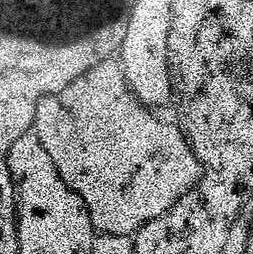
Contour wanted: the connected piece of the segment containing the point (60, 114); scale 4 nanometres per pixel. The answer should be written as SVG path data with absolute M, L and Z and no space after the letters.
M113 61L101 63L62 91L46 95L37 107L33 118L35 134L63 181L85 202L91 221L102 235L135 236L141 227L168 214L203 178L201 162L184 130L157 115L160 114L137 100L122 68Z

